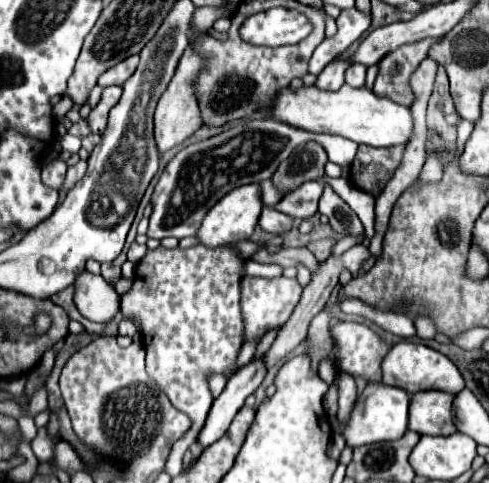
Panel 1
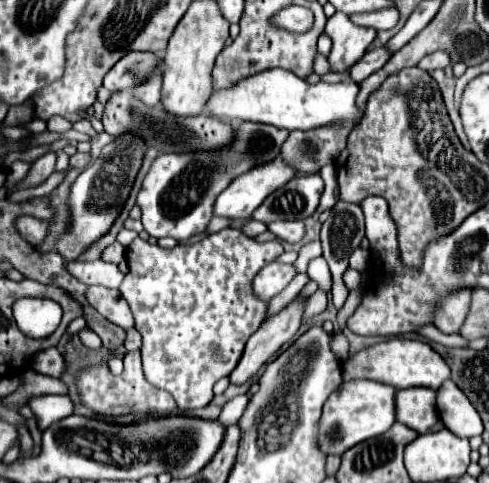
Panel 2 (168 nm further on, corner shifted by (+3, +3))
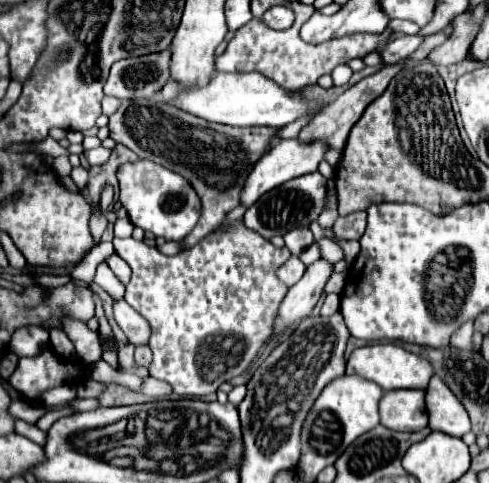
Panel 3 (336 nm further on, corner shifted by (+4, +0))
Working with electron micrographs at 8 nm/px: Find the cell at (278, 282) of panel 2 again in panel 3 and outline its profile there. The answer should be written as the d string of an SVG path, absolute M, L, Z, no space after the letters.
M290 257L290 259L278 269L278 277L280 277L288 287L292 287L292 285L304 275L304 269L306 269L306 265L304 265L298 257Z

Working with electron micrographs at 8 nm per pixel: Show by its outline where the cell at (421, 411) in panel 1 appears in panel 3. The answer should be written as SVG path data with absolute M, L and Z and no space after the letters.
M386 391L382 395L380 423L394 431L418 431L428 425L424 391Z

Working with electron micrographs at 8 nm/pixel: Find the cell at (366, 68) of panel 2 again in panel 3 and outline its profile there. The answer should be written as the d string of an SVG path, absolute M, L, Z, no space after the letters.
M404 35L404 37L398 37L390 43L386 43L386 47L382 51L384 63L392 65L392 63L400 63L400 61L408 59L422 41L424 41L422 35Z

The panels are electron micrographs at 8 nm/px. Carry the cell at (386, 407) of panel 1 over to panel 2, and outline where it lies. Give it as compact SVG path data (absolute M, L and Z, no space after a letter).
M373 380L343 382L323 406L319 424L319 446L325 454L343 454L351 446L375 438L395 424L395 388Z

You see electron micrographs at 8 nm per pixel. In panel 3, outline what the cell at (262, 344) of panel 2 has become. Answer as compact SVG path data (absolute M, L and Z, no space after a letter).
M318 259L306 267L304 277L294 287L288 289L288 295L284 297L284 301L280 305L274 333L284 331L290 323L302 321L304 317L308 317L312 313L312 309L318 303L318 299L324 291L324 285L332 273L334 273L334 267L332 267L332 263L326 263L326 259Z

